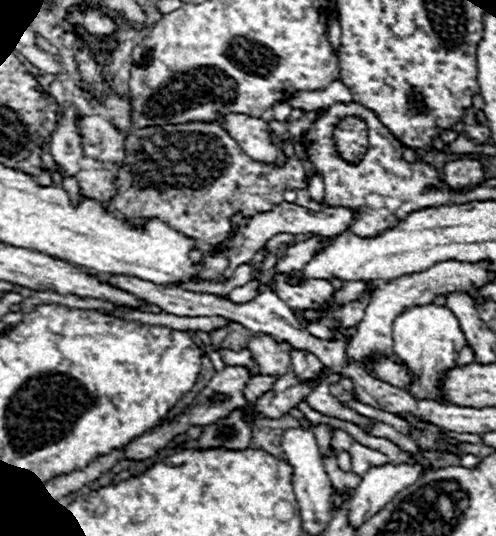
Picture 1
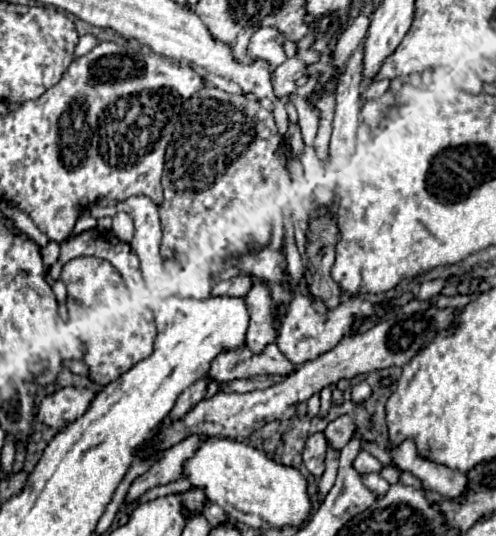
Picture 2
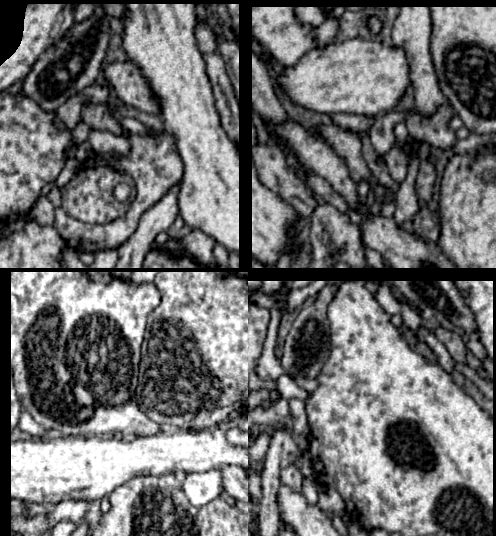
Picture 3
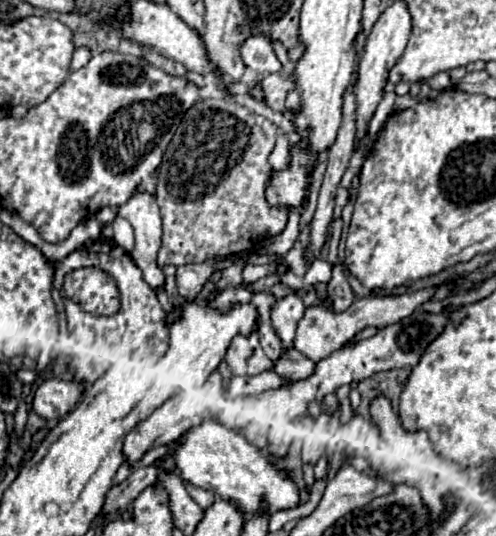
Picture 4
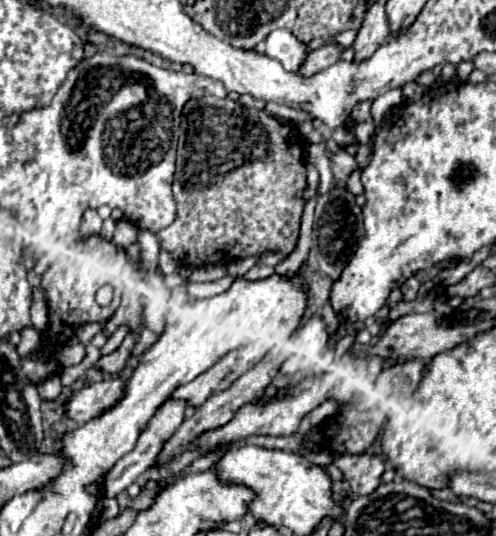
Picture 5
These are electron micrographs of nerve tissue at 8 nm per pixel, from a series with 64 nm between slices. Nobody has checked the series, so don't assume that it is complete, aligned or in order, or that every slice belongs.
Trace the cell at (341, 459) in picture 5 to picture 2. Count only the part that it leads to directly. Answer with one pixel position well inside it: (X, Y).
(364, 463)

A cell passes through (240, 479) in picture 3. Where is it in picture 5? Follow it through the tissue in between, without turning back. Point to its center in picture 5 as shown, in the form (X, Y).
(320, 59)

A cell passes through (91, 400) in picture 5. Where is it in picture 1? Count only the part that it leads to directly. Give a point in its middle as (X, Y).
(460, 173)

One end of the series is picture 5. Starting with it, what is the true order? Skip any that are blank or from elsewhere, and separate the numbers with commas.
5, 3, 2, 4, 1

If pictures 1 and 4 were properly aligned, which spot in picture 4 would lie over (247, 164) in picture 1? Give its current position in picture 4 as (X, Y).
(167, 215)

